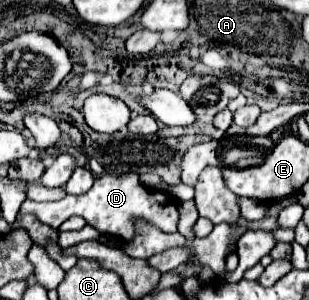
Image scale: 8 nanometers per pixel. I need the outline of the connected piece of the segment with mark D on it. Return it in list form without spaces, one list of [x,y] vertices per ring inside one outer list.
[[[135,172],[121,174],[121,176],[101,174],[95,180],[93,188],[83,196],[65,196],[63,200],[57,200],[57,202],[25,200],[19,208],[19,216],[25,216],[25,214],[33,214],[35,218],[39,218],[43,224],[51,228],[59,228],[71,216],[81,216],[87,220],[89,226],[97,228],[101,234],[119,236],[125,242],[131,242],[135,238],[137,220],[143,220],[159,228],[161,232],[177,232],[177,222],[179,222],[179,212],[177,212],[177,204],[173,196],[167,192],[159,192],[159,190],[143,186]]]

